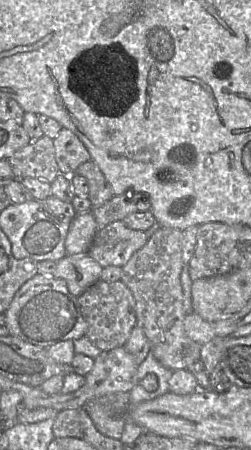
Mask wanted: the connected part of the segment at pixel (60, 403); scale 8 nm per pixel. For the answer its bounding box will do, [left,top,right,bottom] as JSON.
[41,346,138,411]

